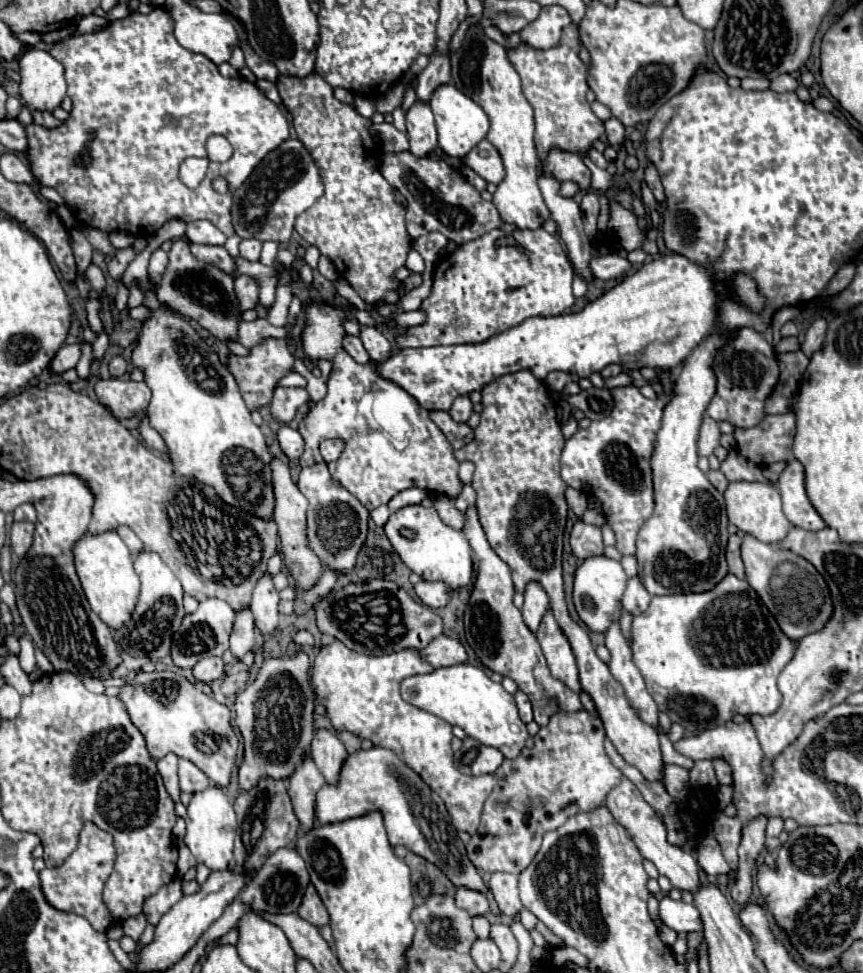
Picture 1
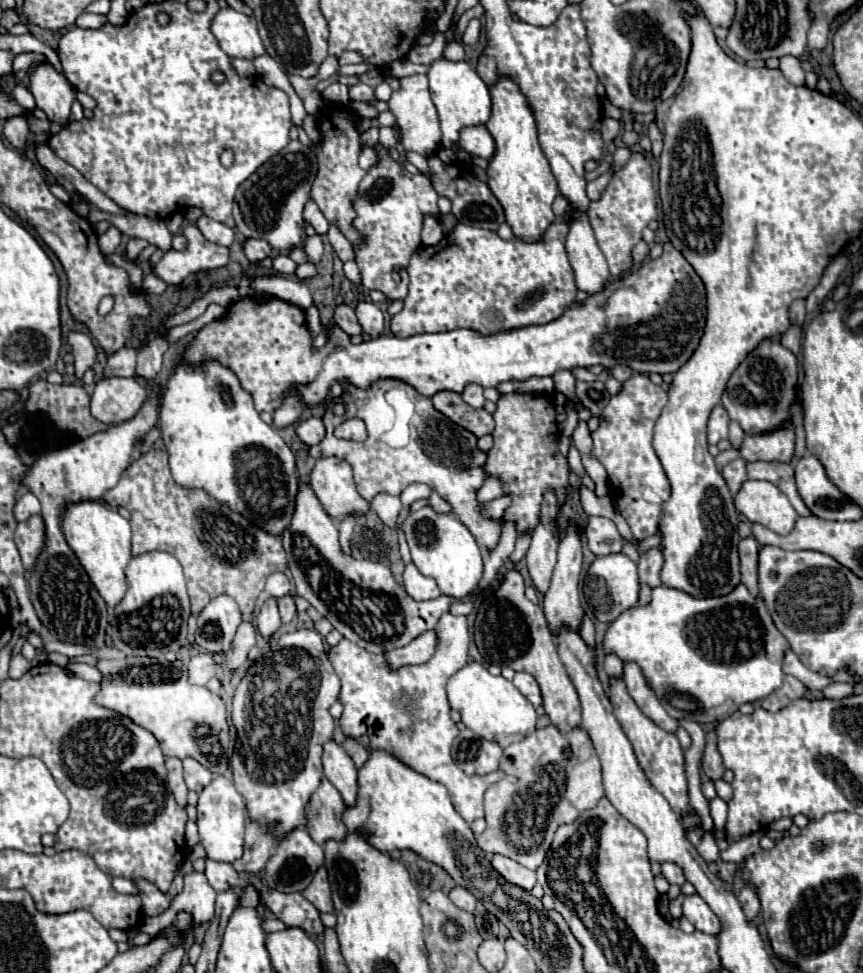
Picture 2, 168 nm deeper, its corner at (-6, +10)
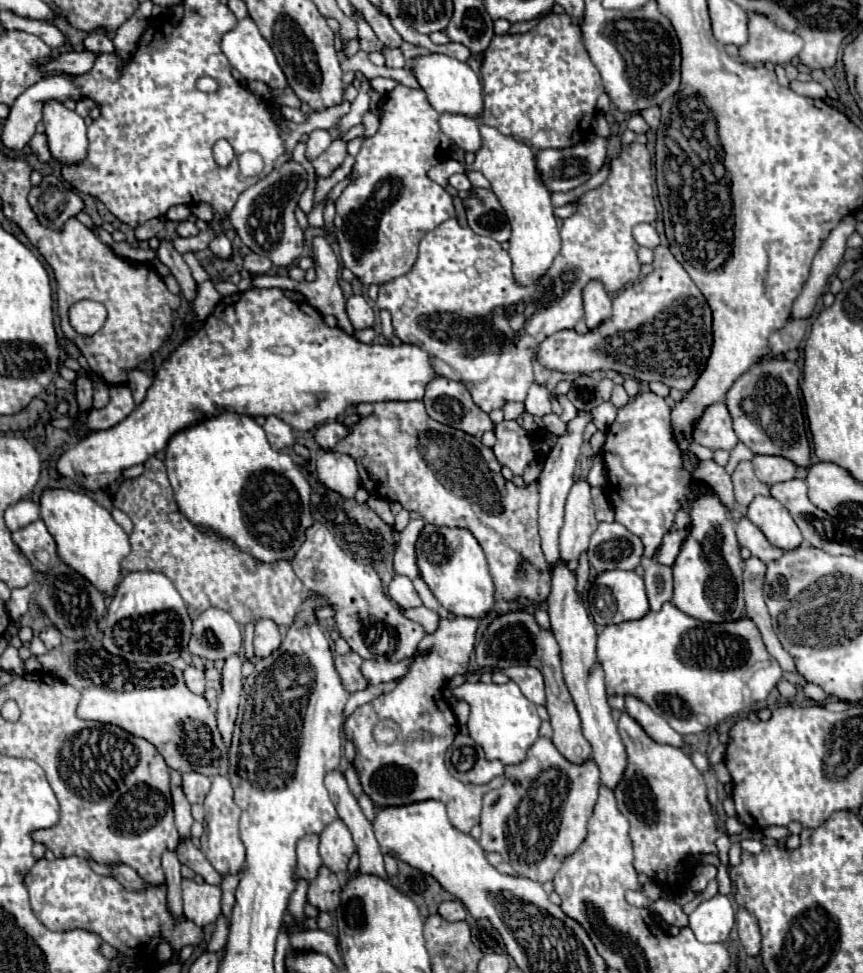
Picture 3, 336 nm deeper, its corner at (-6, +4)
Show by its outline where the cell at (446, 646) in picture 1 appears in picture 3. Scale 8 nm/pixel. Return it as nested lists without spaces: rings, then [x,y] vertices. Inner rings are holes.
[[[403,659],[399,663],[391,663],[391,661],[363,661],[361,665],[361,675],[365,675],[365,681],[369,685],[379,685],[385,681],[393,681],[393,679],[401,679],[405,677],[407,669],[409,669],[411,659]]]

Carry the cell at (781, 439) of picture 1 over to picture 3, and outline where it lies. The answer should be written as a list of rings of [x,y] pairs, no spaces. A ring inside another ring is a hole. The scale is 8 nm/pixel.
[[[755,455],[753,457],[753,465],[755,465],[755,475],[759,477],[761,483],[765,485],[773,485],[773,483],[783,483],[795,477],[797,467],[783,457],[771,457],[771,455]]]

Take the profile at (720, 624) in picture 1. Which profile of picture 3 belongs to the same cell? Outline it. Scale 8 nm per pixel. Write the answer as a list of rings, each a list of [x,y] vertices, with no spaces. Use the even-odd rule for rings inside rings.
[[[665,603],[657,613],[649,611],[637,621],[607,625],[597,639],[597,661],[605,671],[607,697],[633,695],[683,735],[701,733],[709,725],[717,725],[755,701],[765,701],[783,673],[779,663],[767,653],[753,619],[743,617],[733,623],[713,625],[685,615],[673,603]]]

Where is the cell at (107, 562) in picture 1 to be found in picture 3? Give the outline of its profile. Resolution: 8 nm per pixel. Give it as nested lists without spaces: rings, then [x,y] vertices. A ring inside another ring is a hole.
[[[43,489],[39,495],[39,511],[57,543],[59,559],[91,581],[101,593],[113,595],[121,577],[121,561],[129,553],[129,537],[113,521],[111,513],[95,503],[87,493],[69,489]]]

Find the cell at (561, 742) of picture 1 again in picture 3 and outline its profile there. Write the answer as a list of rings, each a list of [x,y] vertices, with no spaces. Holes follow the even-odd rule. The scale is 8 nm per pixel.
[[[539,737],[537,743],[529,749],[527,759],[519,765],[505,767],[505,785],[501,789],[493,789],[483,797],[481,811],[481,829],[483,835],[479,845],[489,853],[497,851],[501,857],[515,869],[517,875],[529,877],[533,881],[545,883],[553,881],[565,857],[573,855],[577,847],[583,843],[587,835],[587,819],[593,813],[593,805],[599,793],[599,767],[595,761],[587,761],[583,765],[569,763],[551,743],[551,739]]]

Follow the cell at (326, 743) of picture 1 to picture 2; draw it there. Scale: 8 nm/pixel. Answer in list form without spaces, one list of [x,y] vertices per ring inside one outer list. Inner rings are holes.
[[[329,739],[323,749],[323,773],[337,787],[347,805],[355,803],[357,795],[357,767],[347,751],[335,741]]]

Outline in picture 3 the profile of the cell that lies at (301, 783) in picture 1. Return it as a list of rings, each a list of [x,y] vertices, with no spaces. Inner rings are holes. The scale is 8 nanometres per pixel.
[[[335,819],[329,827],[323,829],[319,839],[321,839],[319,851],[323,857],[323,865],[329,867],[337,875],[345,873],[347,863],[351,855],[355,853],[355,843],[345,823],[341,819]]]

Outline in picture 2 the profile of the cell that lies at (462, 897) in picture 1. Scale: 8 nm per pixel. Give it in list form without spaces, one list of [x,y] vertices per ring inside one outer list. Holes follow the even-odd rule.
[[[455,887],[455,889],[449,893],[449,899],[451,899],[457,907],[461,907],[461,909],[465,909],[465,911],[469,911],[469,913],[473,913],[475,907],[477,907],[477,897],[473,897],[465,887]]]

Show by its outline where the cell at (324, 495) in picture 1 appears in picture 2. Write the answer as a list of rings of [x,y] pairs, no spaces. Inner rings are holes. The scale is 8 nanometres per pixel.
[[[337,457],[317,459],[311,471],[311,487],[331,519],[367,513],[371,503],[365,501],[353,481],[351,465]]]

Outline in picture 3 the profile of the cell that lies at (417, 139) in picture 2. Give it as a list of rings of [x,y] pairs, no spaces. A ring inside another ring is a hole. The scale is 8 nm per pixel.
[[[397,85],[391,93],[385,95],[379,131],[373,137],[363,139],[363,145],[351,169],[351,183],[343,189],[343,193],[335,201],[337,213],[333,219],[335,237],[341,249],[341,261],[365,285],[371,283],[383,285],[395,277],[409,273],[413,269],[413,263],[417,261],[419,241],[423,239],[423,235],[433,231],[443,221],[455,217],[453,197],[441,185],[437,185],[427,177],[433,165],[449,157],[449,147],[451,141],[439,129],[439,115],[431,107],[423,91]]]

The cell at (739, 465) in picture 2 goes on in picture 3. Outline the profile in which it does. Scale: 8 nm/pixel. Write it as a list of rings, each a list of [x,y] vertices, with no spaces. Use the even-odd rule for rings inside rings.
[[[741,461],[737,465],[733,473],[733,485],[735,485],[735,501],[741,505],[749,505],[757,495],[769,495],[769,487],[757,479],[751,461]]]

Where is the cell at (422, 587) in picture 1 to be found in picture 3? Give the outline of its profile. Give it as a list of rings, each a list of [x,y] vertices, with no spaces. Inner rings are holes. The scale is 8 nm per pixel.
[[[397,575],[391,583],[389,583],[389,589],[387,589],[387,595],[389,599],[393,599],[401,609],[411,609],[411,607],[419,607],[421,605],[421,599],[411,583],[409,577],[403,577],[403,575]]]

